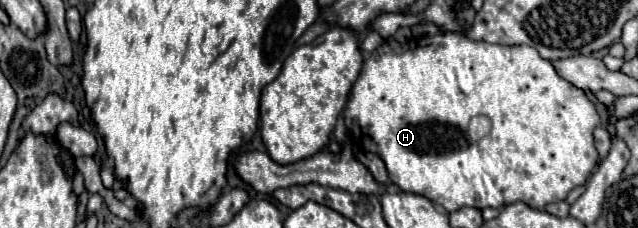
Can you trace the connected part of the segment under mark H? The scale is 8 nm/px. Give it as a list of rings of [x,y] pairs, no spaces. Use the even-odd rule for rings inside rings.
[[[441,32],[435,34],[431,38],[425,38],[423,42],[417,42],[415,48],[405,50],[397,40],[389,38],[385,40],[379,48],[375,48],[371,54],[367,54],[363,70],[359,80],[355,82],[347,108],[343,112],[345,118],[345,126],[349,136],[367,152],[373,152],[377,156],[381,156],[381,160],[387,166],[389,172],[389,180],[393,184],[397,184],[403,192],[411,192],[411,194],[421,194],[425,198],[429,198],[433,204],[441,206],[445,212],[455,212],[459,208],[465,206],[473,206],[473,208],[501,208],[505,204],[511,202],[525,202],[533,208],[545,208],[545,204],[551,202],[559,202],[565,200],[565,196],[575,188],[587,182],[587,176],[591,176],[593,168],[597,166],[597,150],[593,146],[593,130],[595,126],[599,126],[599,114],[593,106],[593,102],[585,96],[583,90],[575,88],[573,84],[569,84],[567,80],[563,80],[557,70],[553,68],[553,64],[549,60],[543,60],[539,56],[539,52],[535,48],[529,46],[501,46],[501,44],[489,44],[489,42],[477,42],[477,40],[469,40],[463,34],[455,34],[455,32]],[[471,116],[489,116],[491,118],[491,132],[477,140],[477,142],[469,142],[467,140],[467,124],[471,120]]]

